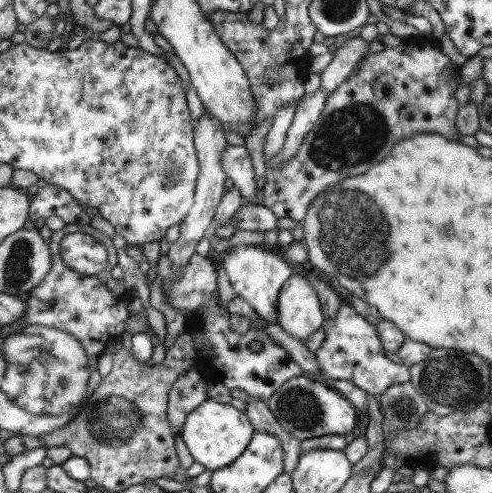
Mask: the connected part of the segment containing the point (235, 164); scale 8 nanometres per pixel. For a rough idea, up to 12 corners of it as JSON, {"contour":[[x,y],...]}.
{"contour":[[228,145],[223,170],[248,201],[256,199],[250,156],[243,146]]}

